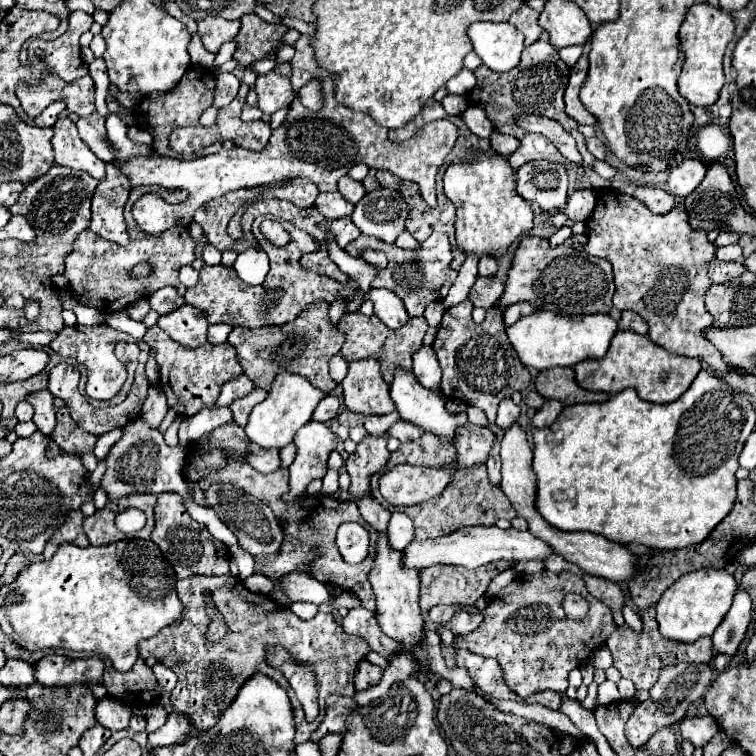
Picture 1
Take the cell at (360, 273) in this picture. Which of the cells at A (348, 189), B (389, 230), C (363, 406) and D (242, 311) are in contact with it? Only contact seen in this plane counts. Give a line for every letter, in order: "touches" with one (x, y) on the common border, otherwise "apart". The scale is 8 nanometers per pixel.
A: apart
B: apart
C: apart
D: touches (355, 280)

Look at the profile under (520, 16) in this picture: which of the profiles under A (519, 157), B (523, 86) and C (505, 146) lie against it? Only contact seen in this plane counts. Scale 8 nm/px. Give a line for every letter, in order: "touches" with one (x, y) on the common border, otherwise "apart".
A: apart
B: touches (536, 40)
C: apart

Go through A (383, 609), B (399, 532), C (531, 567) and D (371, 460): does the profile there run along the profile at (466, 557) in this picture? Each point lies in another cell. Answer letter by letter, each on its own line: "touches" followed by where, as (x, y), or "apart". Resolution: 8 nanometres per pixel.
A: touches (404, 566)
B: touches (407, 545)
C: touches (531, 559)
D: apart

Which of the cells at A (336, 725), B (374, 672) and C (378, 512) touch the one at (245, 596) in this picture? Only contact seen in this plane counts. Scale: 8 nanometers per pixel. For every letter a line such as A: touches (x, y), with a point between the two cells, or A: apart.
A: touches (325, 709)
B: touches (354, 674)
C: apart

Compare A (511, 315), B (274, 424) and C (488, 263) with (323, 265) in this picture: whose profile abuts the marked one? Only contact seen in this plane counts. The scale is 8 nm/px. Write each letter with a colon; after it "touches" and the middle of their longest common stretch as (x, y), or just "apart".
A: apart
B: apart
C: apart

